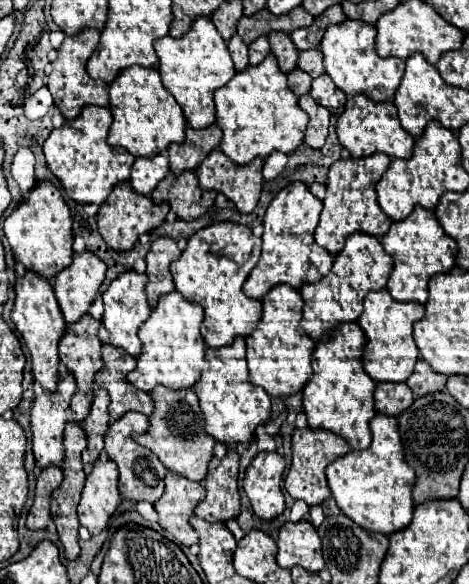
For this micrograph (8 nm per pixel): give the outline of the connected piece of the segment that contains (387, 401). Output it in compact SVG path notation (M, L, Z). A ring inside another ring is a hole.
M377 383L375 409L389 417L399 417L415 401L411 389L405 383Z

